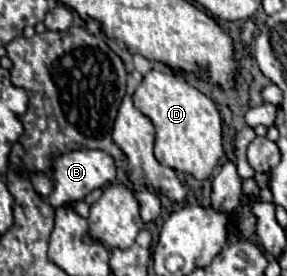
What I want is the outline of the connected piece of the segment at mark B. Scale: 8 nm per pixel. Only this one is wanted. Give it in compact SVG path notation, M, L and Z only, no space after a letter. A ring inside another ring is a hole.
M73 150L53 158L53 192L49 204L53 208L75 204L95 188L105 188L115 180L115 160L103 150Z

